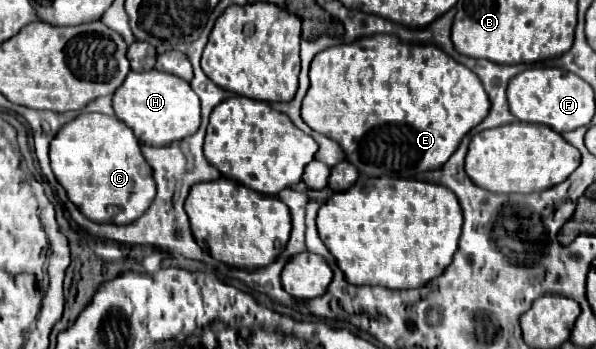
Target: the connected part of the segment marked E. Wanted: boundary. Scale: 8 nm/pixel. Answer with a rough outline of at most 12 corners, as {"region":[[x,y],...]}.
{"region":[[391,34],[319,52],[303,122],[365,176],[437,170],[477,74]]}

